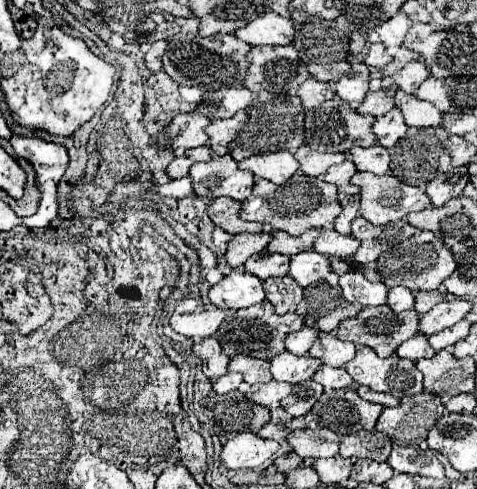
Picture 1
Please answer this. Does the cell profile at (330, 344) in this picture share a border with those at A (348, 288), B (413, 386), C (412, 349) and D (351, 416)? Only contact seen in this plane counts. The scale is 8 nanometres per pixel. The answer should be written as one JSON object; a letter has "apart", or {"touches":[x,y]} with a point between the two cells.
{"A":"apart","B":{"touches":[352,357]},"C":"apart","D":"apart"}

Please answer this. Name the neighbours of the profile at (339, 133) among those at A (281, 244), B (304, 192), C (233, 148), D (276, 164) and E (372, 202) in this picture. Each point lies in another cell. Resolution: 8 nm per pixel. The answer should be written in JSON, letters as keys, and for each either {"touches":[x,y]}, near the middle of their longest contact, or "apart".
{"A":"apart","B":"apart","C":{"touches":[303,127]},"D":"apart","E":"apart"}

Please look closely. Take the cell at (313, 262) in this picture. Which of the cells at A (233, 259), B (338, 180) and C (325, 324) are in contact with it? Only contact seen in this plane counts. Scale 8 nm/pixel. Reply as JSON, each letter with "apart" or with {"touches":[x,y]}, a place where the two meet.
{"A":"apart","B":"apart","C":{"touches":[314,283]}}

